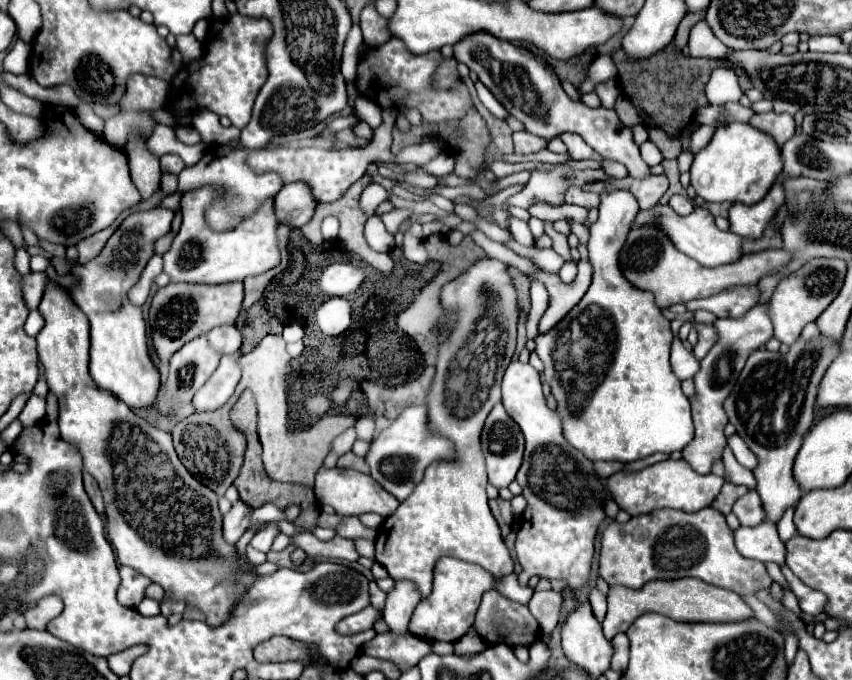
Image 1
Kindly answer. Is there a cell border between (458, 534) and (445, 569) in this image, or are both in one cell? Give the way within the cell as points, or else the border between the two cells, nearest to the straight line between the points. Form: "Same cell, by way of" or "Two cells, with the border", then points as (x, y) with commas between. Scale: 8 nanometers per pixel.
Two cells, with the border (421, 600), (425, 600), (432, 593), (435, 565), (443, 557), (457, 558), (464, 562), (477, 564), (499, 581)

